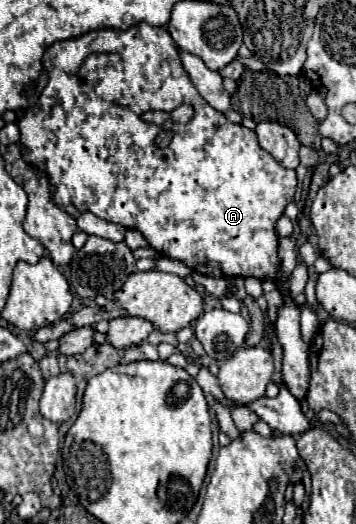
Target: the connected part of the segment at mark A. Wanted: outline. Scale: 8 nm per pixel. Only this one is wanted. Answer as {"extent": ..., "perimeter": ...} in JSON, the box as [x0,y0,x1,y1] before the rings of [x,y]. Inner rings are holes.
{"extent":[18,23,296,281],"perimeter":[[[136,23],[136,25],[132,25],[130,29],[126,29],[126,31],[106,31],[106,33],[118,33],[118,39],[112,39],[112,35],[110,35],[110,41],[108,41],[108,35],[100,35],[100,39],[98,39],[98,45],[116,45],[116,53],[88,53],[84,59],[82,59],[82,63],[78,63],[78,57],[76,57],[76,49],[78,49],[78,39],[76,41],[70,41],[70,43],[56,43],[56,45],[52,45],[52,47],[48,47],[48,51],[46,51],[46,55],[44,55],[44,59],[42,59],[42,65],[44,65],[44,71],[48,73],[48,83],[46,83],[46,87],[44,87],[44,91],[42,91],[42,95],[40,95],[40,99],[38,99],[38,103],[34,105],[34,107],[30,107],[24,115],[22,115],[22,119],[18,121],[18,129],[20,129],[20,149],[22,149],[22,157],[24,157],[24,161],[26,163],[30,163],[32,167],[36,167],[38,171],[42,171],[42,173],[46,173],[48,175],[48,179],[50,179],[50,187],[52,187],[52,203],[56,203],[58,207],[66,207],[66,205],[74,205],[78,211],[90,211],[90,213],[94,213],[96,217],[100,217],[100,219],[104,219],[104,221],[112,221],[112,223],[120,223],[120,225],[124,225],[126,229],[136,229],[136,231],[140,231],[144,237],[146,237],[146,241],[148,241],[148,245],[152,247],[152,249],[156,249],[160,255],[164,255],[164,257],[170,257],[170,259],[178,259],[178,261],[182,261],[182,263],[186,263],[192,271],[196,271],[196,273],[202,273],[202,275],[208,275],[208,277],[256,277],[256,279],[260,279],[260,281],[280,281],[280,257],[278,257],[278,235],[276,235],[276,231],[274,231],[274,225],[276,225],[276,221],[282,217],[282,213],[284,213],[284,207],[290,203],[290,201],[294,201],[294,193],[296,193],[296,171],[294,169],[286,169],[286,167],[282,167],[278,161],[274,161],[274,157],[270,155],[270,153],[266,153],[260,145],[258,145],[258,139],[256,139],[256,133],[254,131],[250,131],[250,129],[246,129],[246,127],[242,127],[242,125],[236,125],[236,123],[230,123],[226,117],[224,117],[224,113],[220,113],[220,111],[216,111],[216,109],[212,109],[206,101],[204,101],[204,97],[196,91],[196,87],[192,85],[192,81],[190,81],[190,77],[188,77],[188,73],[186,73],[186,69],[182,67],[182,61],[180,61],[180,51],[178,51],[178,45],[172,41],[172,37],[170,37],[170,33],[168,33],[168,29],[166,27],[152,27],[152,25],[148,25],[148,23]],[[122,97],[128,97],[128,103],[120,103],[120,99]],[[180,105],[192,105],[192,109],[194,109],[194,117],[188,121],[188,123],[184,123],[184,125],[176,125],[176,123],[172,123],[172,121],[166,121],[164,125],[154,125],[154,123],[148,123],[148,121],[144,121],[140,115],[144,115],[146,111],[164,111],[164,113],[170,113],[170,111],[174,111],[176,107],[180,107]],[[166,129],[172,129],[172,139],[170,139],[170,143],[166,145],[166,147],[160,147],[158,143],[156,143],[156,139],[158,139],[158,135],[162,133],[162,131],[166,131]]]}

